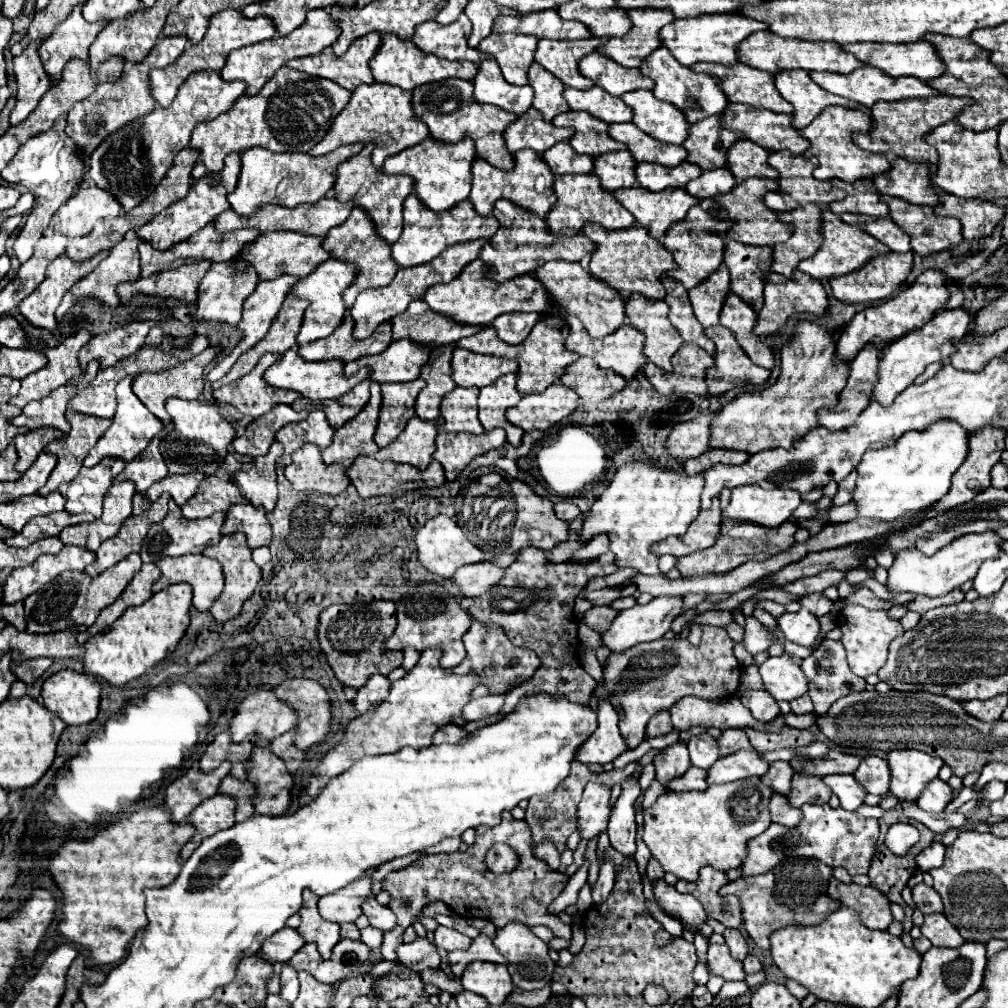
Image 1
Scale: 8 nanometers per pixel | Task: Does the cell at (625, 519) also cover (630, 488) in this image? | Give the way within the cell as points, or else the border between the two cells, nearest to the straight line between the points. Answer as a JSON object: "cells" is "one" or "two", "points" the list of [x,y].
{"cells":"one","points":[[630,504]]}

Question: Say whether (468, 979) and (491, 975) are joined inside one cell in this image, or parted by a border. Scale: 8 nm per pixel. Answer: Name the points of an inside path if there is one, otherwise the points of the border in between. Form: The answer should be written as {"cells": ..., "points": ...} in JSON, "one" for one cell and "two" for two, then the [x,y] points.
{"cells":"one","points":[[480,976]]}

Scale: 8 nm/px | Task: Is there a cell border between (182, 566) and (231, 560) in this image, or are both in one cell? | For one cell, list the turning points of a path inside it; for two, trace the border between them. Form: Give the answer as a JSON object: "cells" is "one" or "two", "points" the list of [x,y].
{"cells":"two","points":[[202,554],[210,559],[219,561],[225,577],[224,590],[220,598],[212,605],[210,612]]}

